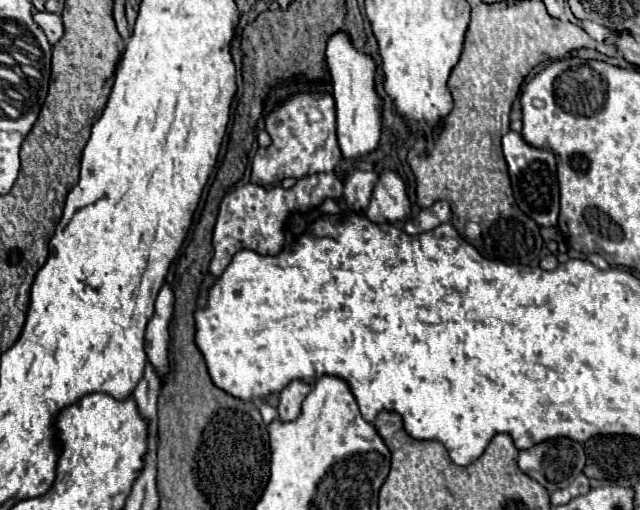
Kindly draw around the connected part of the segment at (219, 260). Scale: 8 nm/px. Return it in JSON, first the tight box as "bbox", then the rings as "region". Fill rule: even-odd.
{"bbox":[210,170,376,278],"region":[[[352,170],[344,176],[336,172],[320,172],[300,178],[290,190],[282,186],[274,188],[262,188],[256,184],[246,184],[242,188],[236,188],[228,196],[224,196],[216,226],[214,226],[214,258],[210,262],[210,272],[214,278],[220,278],[222,272],[232,262],[234,254],[240,250],[254,250],[262,256],[278,256],[284,250],[286,234],[284,226],[288,218],[294,212],[310,212],[318,208],[326,198],[344,202],[350,212],[366,212],[368,200],[372,196],[372,184],[376,184],[376,172],[364,172],[364,170]]]}

